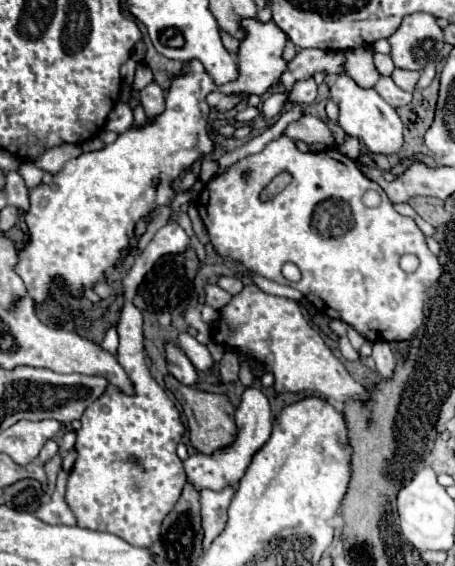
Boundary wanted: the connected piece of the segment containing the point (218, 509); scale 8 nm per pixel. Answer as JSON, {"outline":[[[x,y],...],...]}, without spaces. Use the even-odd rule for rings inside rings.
{"outline":[[[224,488],[222,492],[202,490],[202,532],[204,532],[204,550],[212,544],[212,540],[224,530],[226,526],[226,510],[232,502],[234,488]]]}

